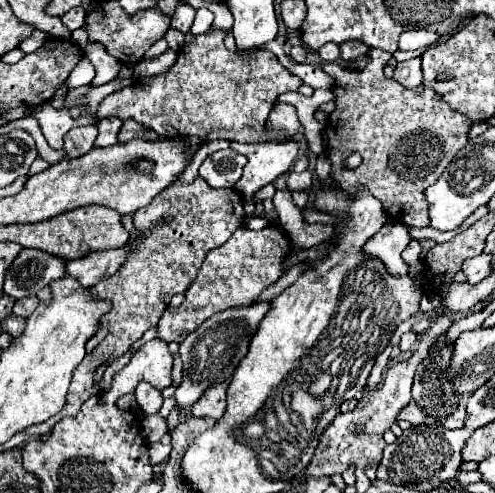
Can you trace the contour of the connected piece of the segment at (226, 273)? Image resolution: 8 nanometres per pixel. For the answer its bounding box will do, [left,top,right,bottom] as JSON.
[157,224,291,344]

